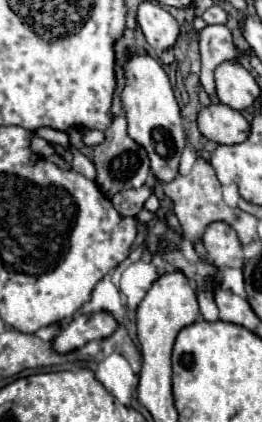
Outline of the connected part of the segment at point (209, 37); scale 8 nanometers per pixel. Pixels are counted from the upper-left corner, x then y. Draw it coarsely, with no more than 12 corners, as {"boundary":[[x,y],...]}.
{"boundary":[[207,25],[199,33],[201,83],[237,57],[231,31]]}

